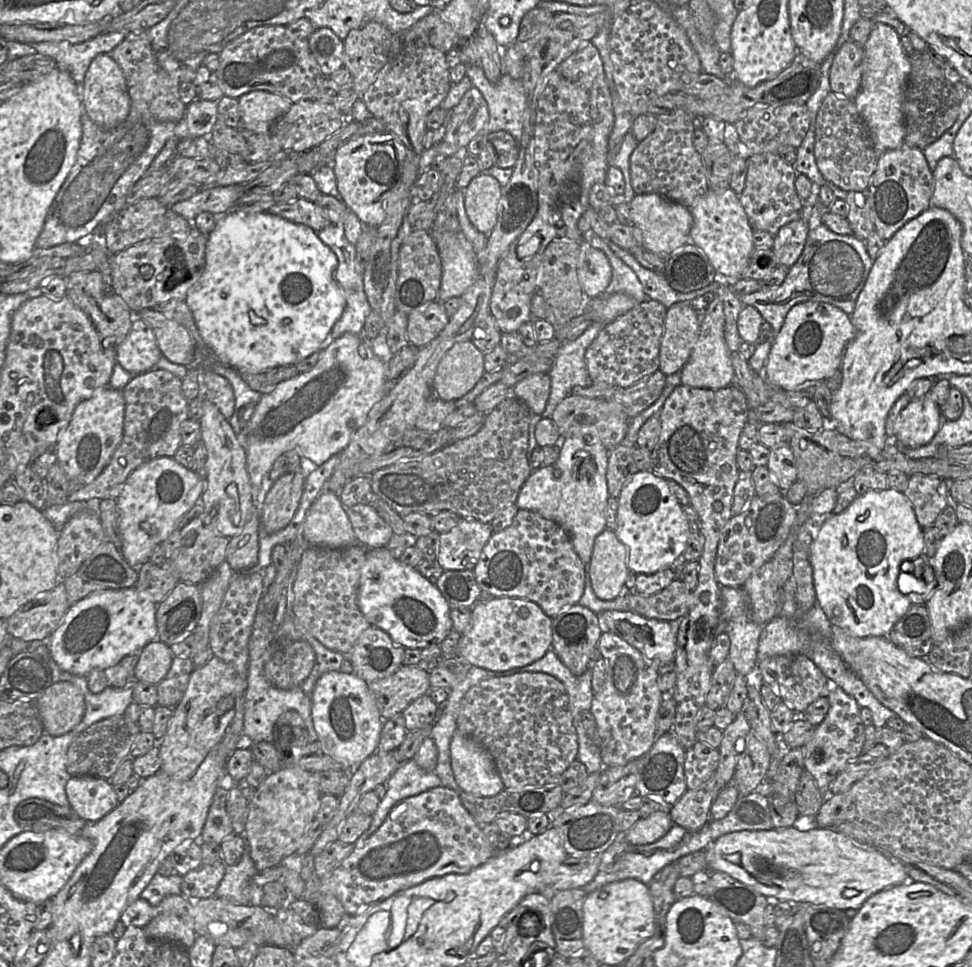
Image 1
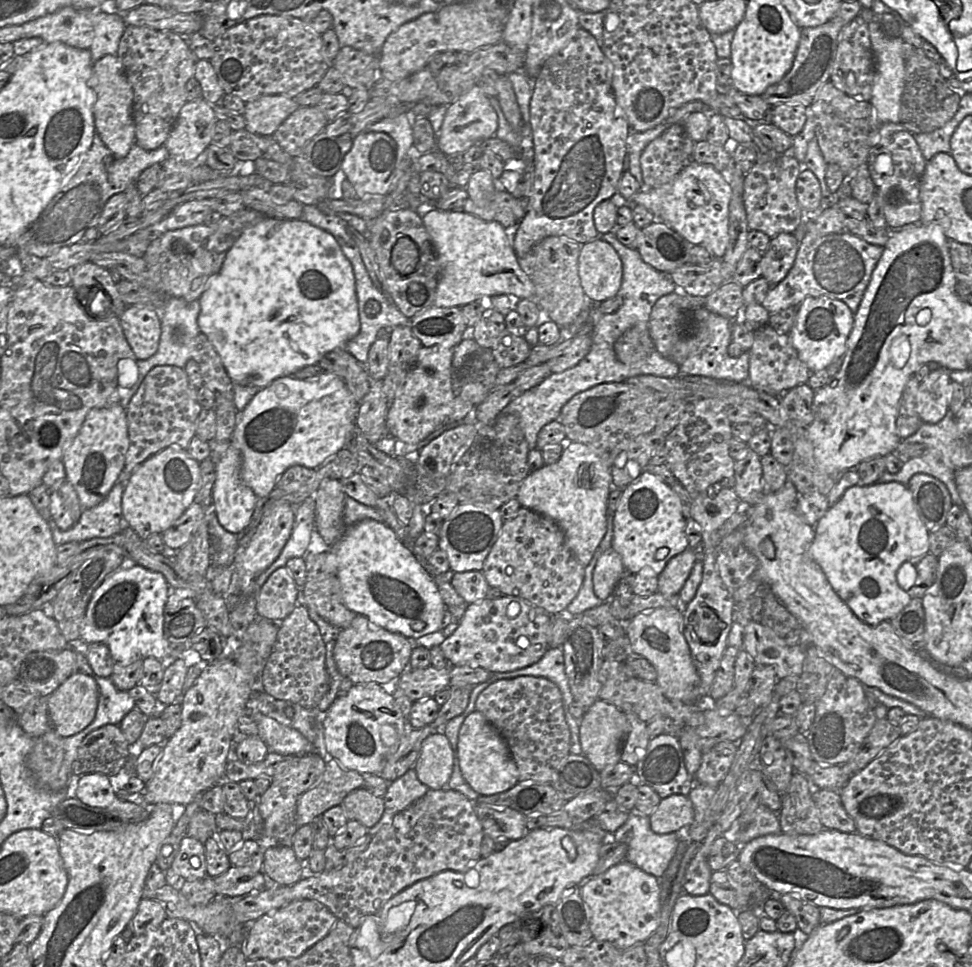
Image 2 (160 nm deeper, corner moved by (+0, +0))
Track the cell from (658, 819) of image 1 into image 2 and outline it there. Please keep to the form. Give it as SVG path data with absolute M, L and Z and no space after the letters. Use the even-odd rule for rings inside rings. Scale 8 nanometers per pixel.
M680 794L661 799L650 816L650 827L656 834L675 833L682 827L690 827L695 812L691 800Z

